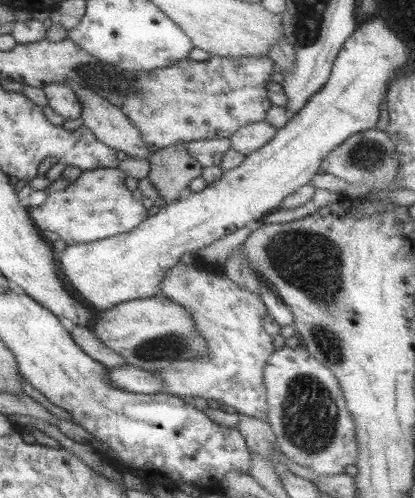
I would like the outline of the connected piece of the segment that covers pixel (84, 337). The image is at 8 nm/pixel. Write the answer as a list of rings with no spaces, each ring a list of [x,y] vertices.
[[[75,327],[72,330],[72,339],[76,340],[76,343],[79,343],[80,347],[88,352],[88,355],[91,355],[109,369],[128,364],[128,360],[123,355],[108,347],[108,344],[104,343],[90,328]]]

